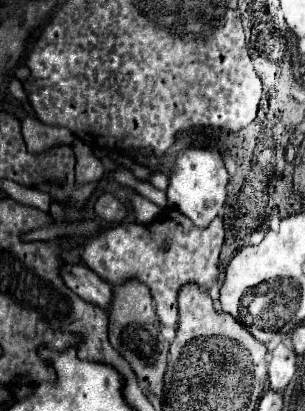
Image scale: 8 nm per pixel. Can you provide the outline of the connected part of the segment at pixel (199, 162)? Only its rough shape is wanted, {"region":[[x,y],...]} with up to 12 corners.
{"region":[[212,146],[178,156],[168,204],[208,226],[228,194],[230,174]]}

